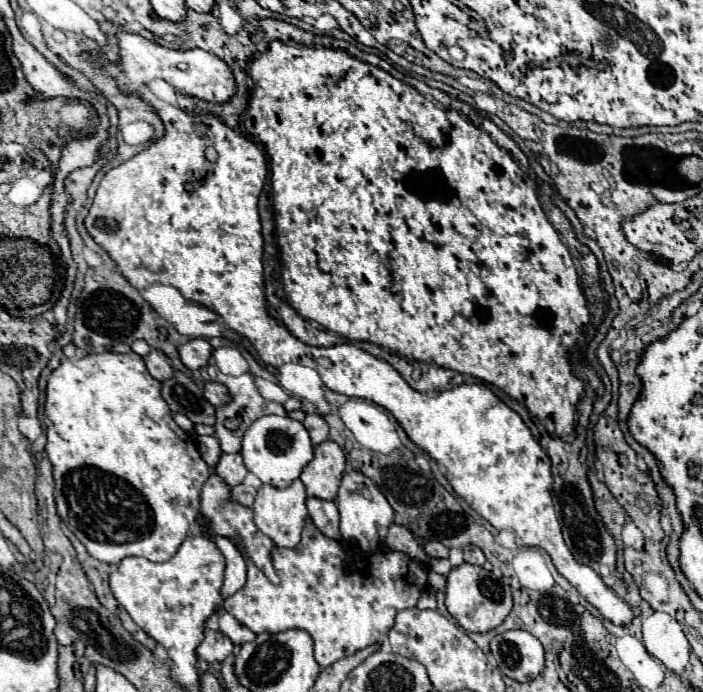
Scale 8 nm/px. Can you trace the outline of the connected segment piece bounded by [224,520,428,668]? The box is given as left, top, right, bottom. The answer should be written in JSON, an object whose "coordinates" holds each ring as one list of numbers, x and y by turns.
{"coordinates":[[312,520,306,522,302,530,302,540,296,548,280,548,276,546,272,550,272,564,276,574,280,576,280,584,272,584,264,572,260,572,248,558,248,554,238,548,242,558,248,562,248,582,242,590,226,598,224,610,230,612,234,618,238,618,242,624,246,624,252,632,284,632,288,628,302,628,306,630,314,640,314,654,316,662,326,668,328,664,334,664,336,660,354,656,358,650,364,650,370,644,380,642,382,636,386,636,394,624,396,612,404,608,416,606,418,598,428,586,428,570,424,570,414,558,410,558,404,552,390,550,386,552,354,552,346,548,340,540,324,536]]}

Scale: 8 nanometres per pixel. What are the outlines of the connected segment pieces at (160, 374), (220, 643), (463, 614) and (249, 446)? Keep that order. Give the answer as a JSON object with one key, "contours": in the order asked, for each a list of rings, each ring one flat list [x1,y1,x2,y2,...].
{"contours":[[[150,350,144,356,144,364,148,368,148,372,156,378,156,380,166,380,168,376,172,376,172,366,168,364,164,352,160,350]],[[204,630,204,642,198,646,196,654,202,662,212,664,212,662,222,662,228,656,232,656,234,644,228,636,224,636,220,630]],[[462,564,452,568,446,584,446,608,456,618,456,622,468,632,486,632,504,622,508,612,512,610,512,592,502,580,492,582,492,574,474,564]],[[262,416,252,422,242,440,242,458,246,468,264,484,286,488,296,480,302,468,312,460,312,442,306,428,288,416]]]}

